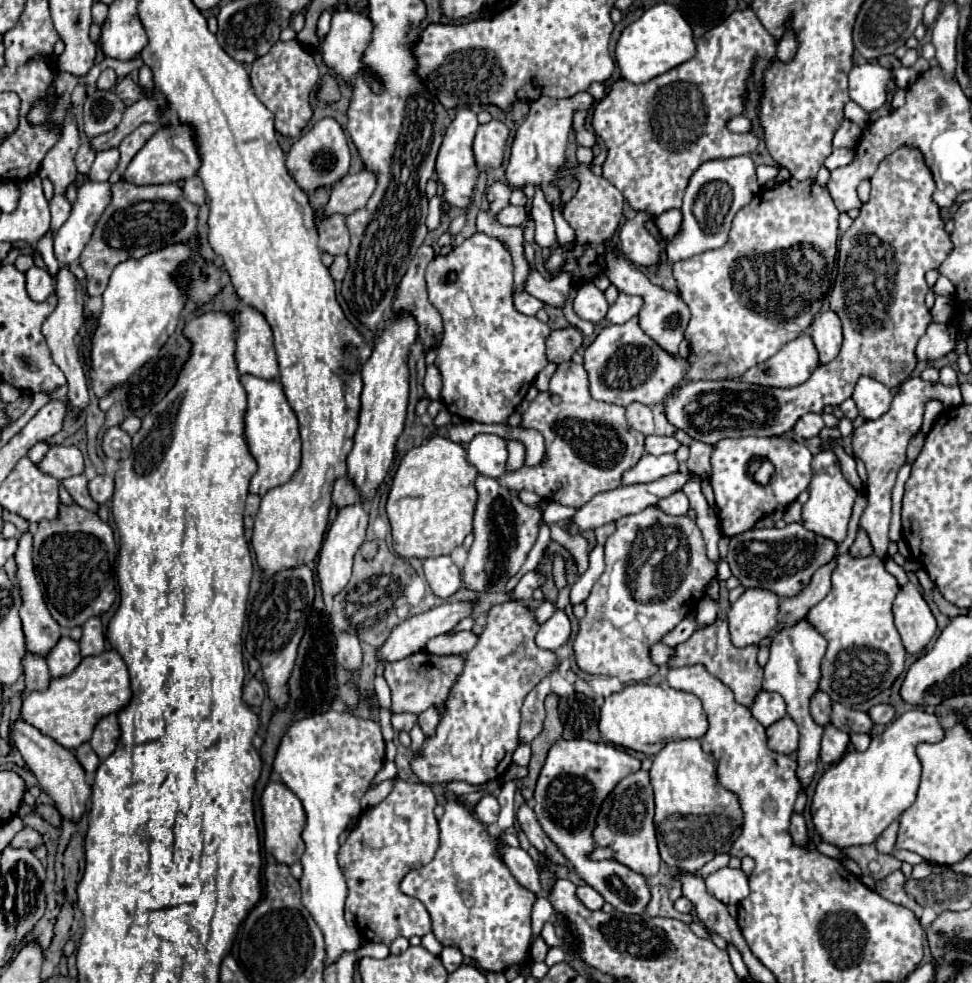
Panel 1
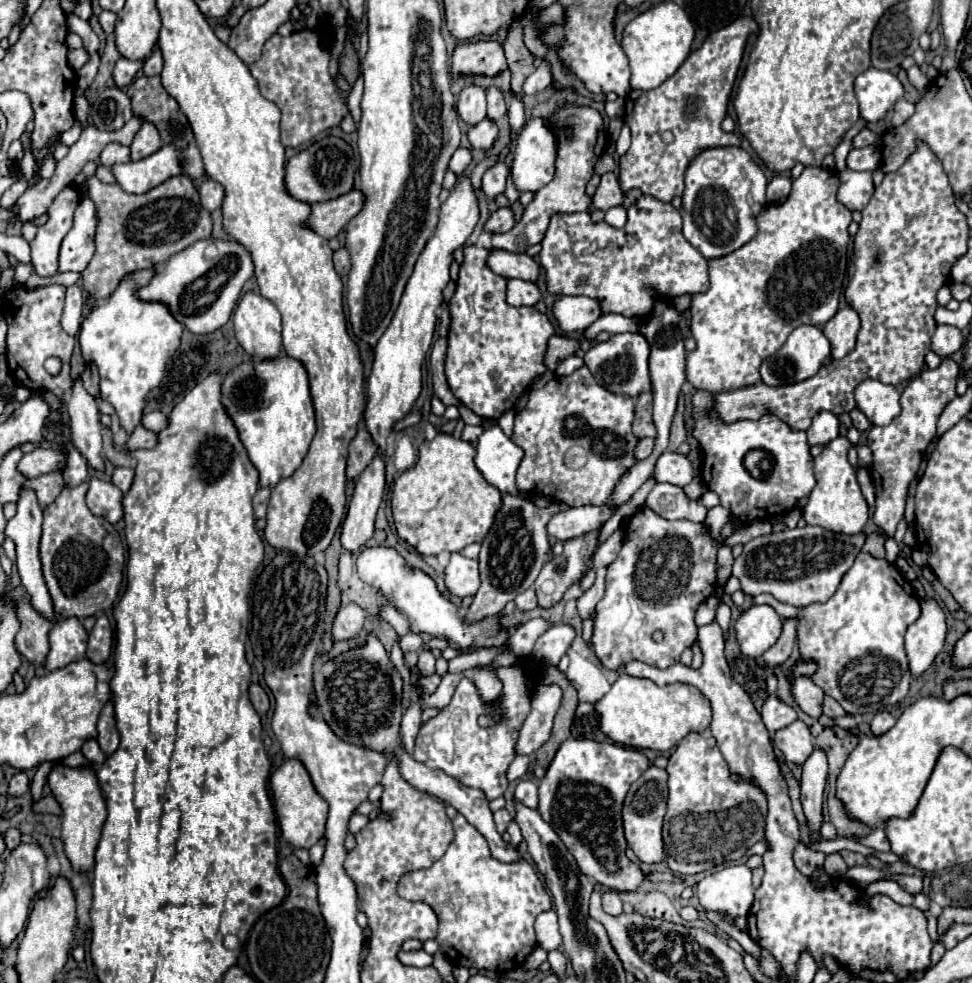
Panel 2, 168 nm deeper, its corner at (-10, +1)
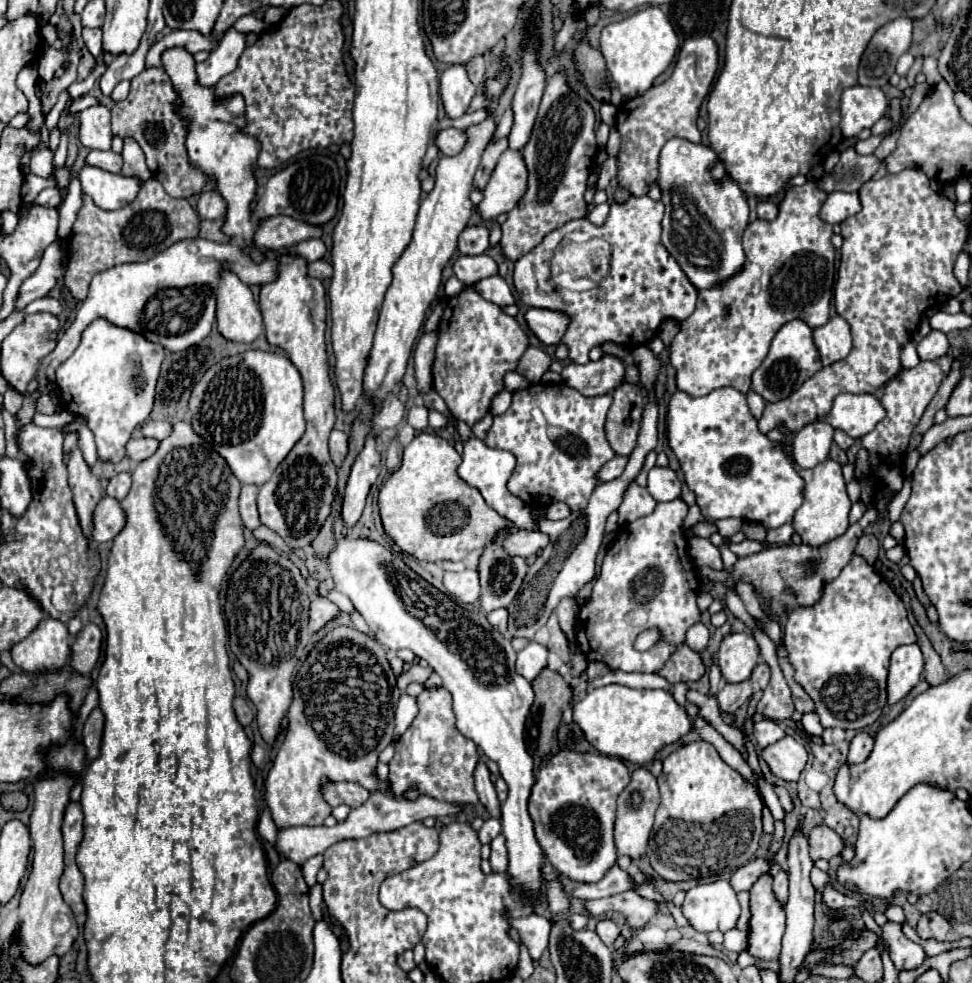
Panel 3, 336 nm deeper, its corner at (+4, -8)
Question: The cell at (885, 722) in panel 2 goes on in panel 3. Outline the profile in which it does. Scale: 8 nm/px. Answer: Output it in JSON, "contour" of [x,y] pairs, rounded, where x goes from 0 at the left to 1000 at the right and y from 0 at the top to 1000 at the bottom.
{"contour":[[[884,744],[884,746],[880,748],[880,752],[876,754],[871,776],[873,776],[873,778],[888,776],[888,774],[894,770],[896,762],[898,762],[898,752],[896,752],[896,748],[892,748],[890,744]]]}

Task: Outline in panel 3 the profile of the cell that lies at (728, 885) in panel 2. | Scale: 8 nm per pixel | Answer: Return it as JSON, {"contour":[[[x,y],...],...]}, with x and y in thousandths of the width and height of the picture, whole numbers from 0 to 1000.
{"contour":[[[748,894],[715,900],[707,906],[703,931],[707,933],[709,941],[719,949],[746,949],[754,945],[760,935],[758,908]]]}

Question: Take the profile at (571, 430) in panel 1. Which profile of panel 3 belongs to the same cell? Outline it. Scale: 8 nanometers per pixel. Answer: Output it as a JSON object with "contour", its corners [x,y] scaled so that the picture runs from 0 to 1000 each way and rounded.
{"contour":[[[550,390],[544,392],[542,396],[530,398],[526,414],[520,420],[507,424],[507,432],[499,445],[501,455],[522,457],[532,465],[530,479],[522,491],[524,499],[544,516],[552,516],[552,514],[563,516],[571,510],[579,510],[587,516],[587,520],[602,518],[610,497],[614,495],[614,487],[612,487],[614,477],[618,477],[618,473],[622,473],[627,467],[633,465],[631,457],[627,457],[620,438],[627,412],[629,412],[629,402],[602,404],[581,390],[575,392]]]}

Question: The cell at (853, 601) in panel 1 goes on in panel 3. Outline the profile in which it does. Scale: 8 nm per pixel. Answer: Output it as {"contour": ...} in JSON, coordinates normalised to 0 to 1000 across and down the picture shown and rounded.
{"contour":[[[878,565],[865,585],[847,595],[845,609],[834,617],[818,617],[808,636],[808,658],[818,681],[818,691],[826,697],[838,715],[838,725],[847,740],[865,740],[886,744],[900,736],[913,717],[913,681],[915,668],[925,656],[941,654],[943,648],[933,630],[929,611],[910,589],[884,565]]]}

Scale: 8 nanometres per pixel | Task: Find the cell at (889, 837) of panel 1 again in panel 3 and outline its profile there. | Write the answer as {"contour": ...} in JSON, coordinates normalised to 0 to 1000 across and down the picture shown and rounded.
{"contour":[[[843,839],[836,841],[830,847],[830,856],[832,856],[832,870],[834,876],[843,876],[843,874],[857,874],[863,870],[863,866],[867,866],[867,854],[853,841]]]}

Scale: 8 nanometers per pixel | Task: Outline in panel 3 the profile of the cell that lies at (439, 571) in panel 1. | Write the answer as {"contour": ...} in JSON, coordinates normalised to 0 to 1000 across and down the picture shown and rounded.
{"contour":[[[478,579],[474,583],[458,583],[458,597],[468,611],[491,613],[495,607],[493,581],[491,579]]]}

